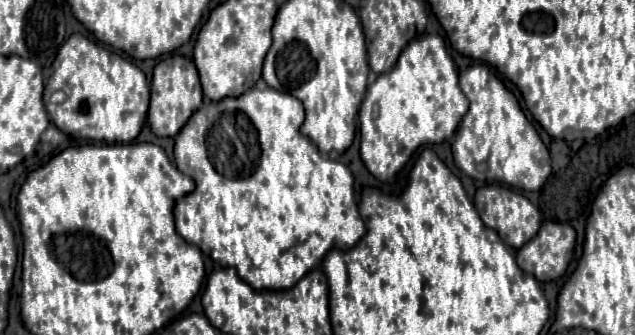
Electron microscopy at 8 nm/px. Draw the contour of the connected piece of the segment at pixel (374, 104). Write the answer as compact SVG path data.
M422 33L402 49L390 71L366 87L358 109L362 161L374 177L392 181L420 145L442 143L452 137L466 111L468 99L458 85L458 69L446 51L444 39Z

